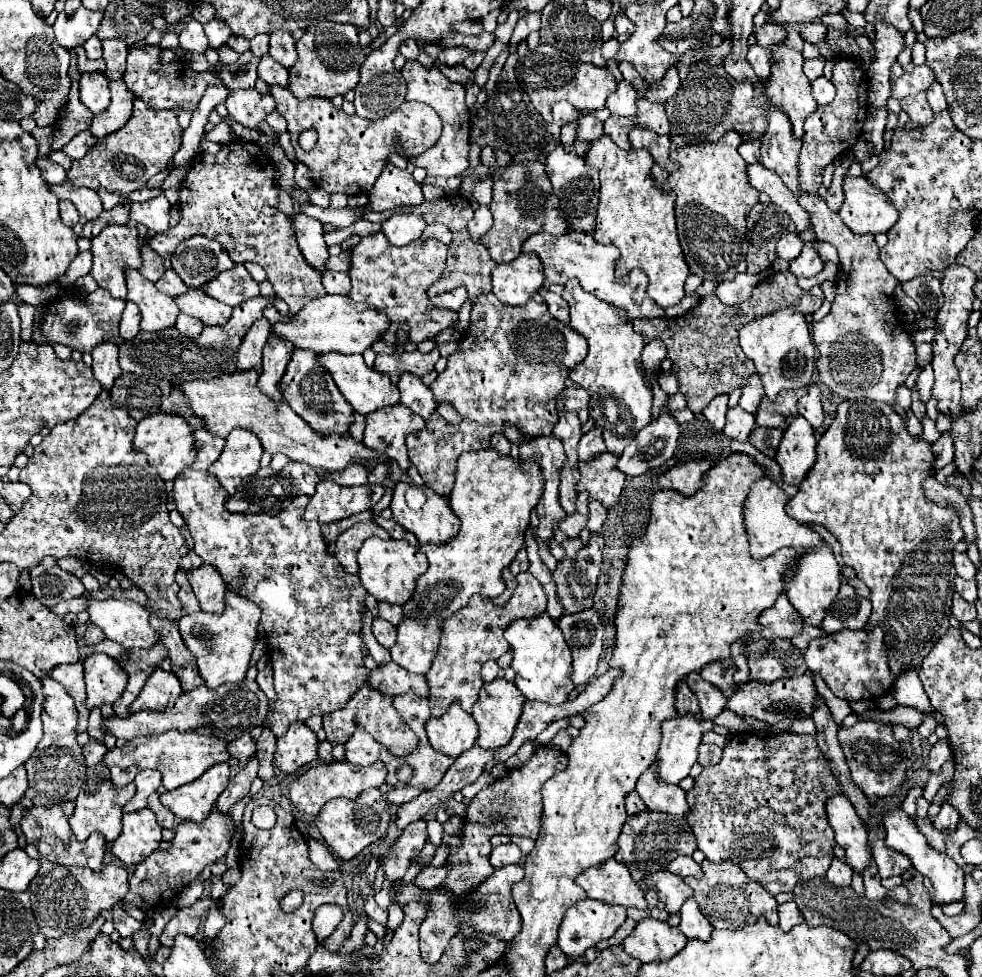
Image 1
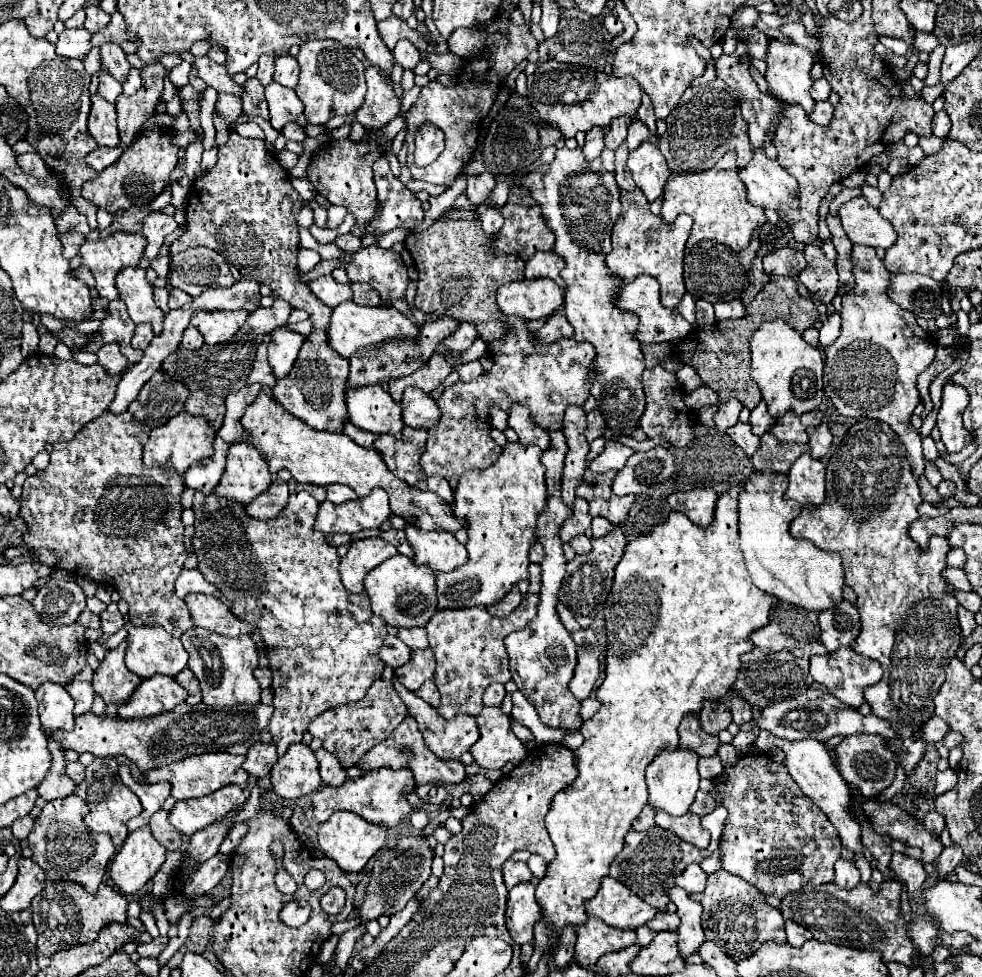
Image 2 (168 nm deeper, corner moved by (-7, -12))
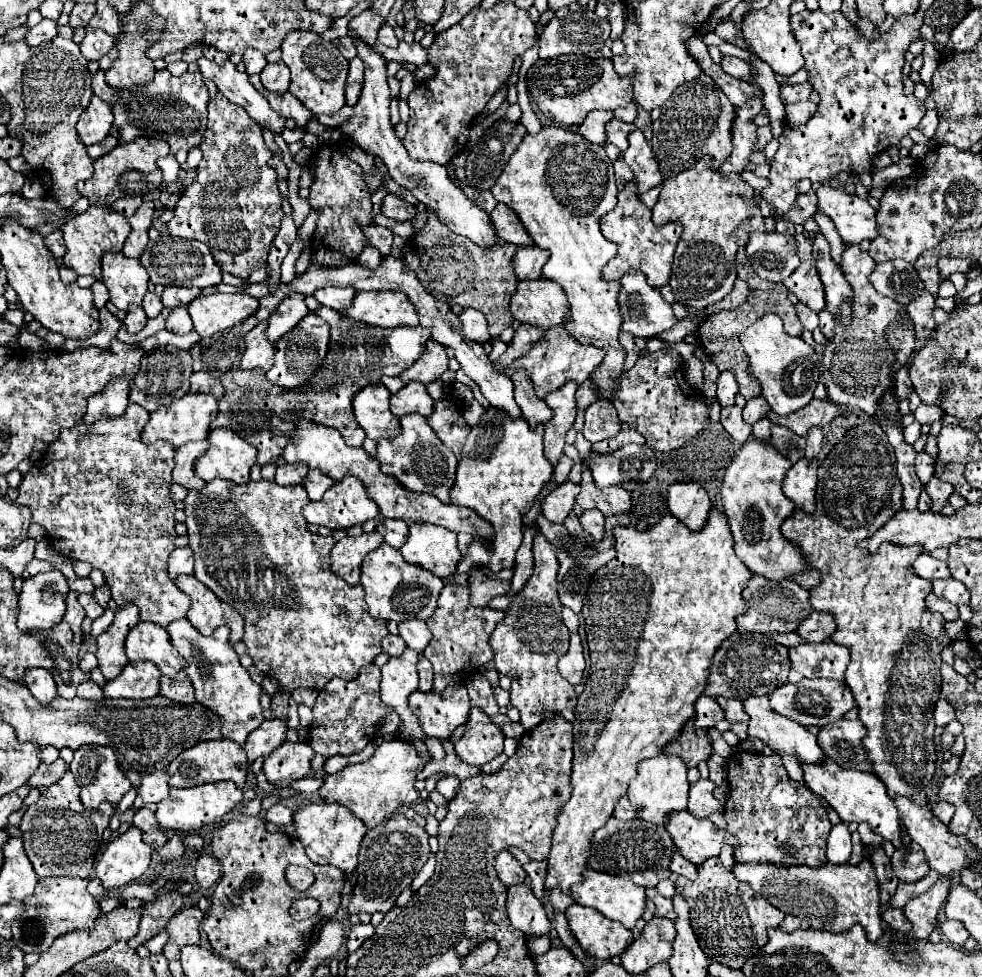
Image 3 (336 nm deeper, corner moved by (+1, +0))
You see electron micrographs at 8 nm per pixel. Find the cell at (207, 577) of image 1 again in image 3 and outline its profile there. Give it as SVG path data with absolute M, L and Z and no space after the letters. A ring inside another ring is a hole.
M193 574L179 576L175 580L177 588L183 590L191 598L191 608L187 612L187 620L205 636L213 634L219 626L231 628L231 644L237 644L243 640L243 616L237 614L231 606L221 602L207 586L203 586Z

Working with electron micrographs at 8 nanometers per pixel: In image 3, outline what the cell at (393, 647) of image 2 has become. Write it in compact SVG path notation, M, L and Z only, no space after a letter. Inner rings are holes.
M385 636L383 638L383 652L385 654L389 654L389 656L401 656L403 654L403 650L405 650L405 642L403 642L403 638L401 636Z

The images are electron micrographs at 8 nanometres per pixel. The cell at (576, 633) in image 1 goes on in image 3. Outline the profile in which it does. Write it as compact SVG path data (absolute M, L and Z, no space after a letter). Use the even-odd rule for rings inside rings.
M571 634L569 650L559 660L559 672L571 684L579 684L581 682L581 676L583 676L583 670L585 670L585 654L583 654L581 638L579 638L579 634Z

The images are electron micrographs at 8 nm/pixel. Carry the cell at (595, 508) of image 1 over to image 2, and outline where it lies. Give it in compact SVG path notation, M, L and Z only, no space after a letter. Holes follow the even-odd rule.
M593 518L591 530L593 530L593 538L601 538L613 530L613 524L607 518Z

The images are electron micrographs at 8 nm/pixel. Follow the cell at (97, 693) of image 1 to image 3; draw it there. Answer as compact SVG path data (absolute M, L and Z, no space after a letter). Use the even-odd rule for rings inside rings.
M129 604L123 610L117 610L113 624L97 638L97 660L99 670L107 680L113 680L121 674L125 664L129 662L125 656L125 636L139 622L139 610Z

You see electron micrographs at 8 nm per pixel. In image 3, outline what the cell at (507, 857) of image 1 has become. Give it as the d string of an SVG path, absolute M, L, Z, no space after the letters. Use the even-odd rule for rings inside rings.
M503 850L497 856L495 870L497 870L497 874L499 874L499 878L505 886L513 886L513 884L519 884L519 882L525 880L523 866L517 862L517 858L509 850Z

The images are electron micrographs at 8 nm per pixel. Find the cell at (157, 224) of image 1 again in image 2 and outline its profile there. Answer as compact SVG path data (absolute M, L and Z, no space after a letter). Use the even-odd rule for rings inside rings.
M151 212L145 220L143 220L143 234L147 238L147 246L143 250L143 258L153 260L159 254L159 248L165 242L165 236L171 234L177 228L177 222L173 216L167 216L163 212Z

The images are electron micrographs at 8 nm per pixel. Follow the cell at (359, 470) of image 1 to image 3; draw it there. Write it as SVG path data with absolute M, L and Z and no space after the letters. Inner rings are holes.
M309 470L307 474L307 480L305 480L305 490L307 494L311 496L311 500L319 500L327 488L331 488L331 484L335 484L329 476L323 476L323 472L315 472L315 470Z

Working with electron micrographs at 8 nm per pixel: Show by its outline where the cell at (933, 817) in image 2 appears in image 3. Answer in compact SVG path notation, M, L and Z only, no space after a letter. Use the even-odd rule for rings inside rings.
M941 800L941 802L935 802L931 810L933 810L933 814L935 814L943 824L949 824L949 820L953 818L953 812L955 812L955 808L953 808L951 804L943 802L943 800Z

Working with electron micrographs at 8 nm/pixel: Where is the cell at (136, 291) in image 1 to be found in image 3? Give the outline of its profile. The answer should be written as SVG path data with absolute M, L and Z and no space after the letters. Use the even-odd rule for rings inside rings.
M107 252L101 260L101 268L109 298L119 310L143 304L149 276L137 258L127 258L121 252Z

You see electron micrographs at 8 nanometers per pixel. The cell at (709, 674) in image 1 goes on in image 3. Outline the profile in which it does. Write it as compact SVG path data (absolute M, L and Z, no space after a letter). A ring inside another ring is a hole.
M717 696L715 698L717 700L717 704L725 710L725 718L727 720L743 720L743 722L747 722L749 720L749 716L747 716L747 712L745 712L745 708L743 708L743 702L739 702L739 700L727 700L727 698L723 698L723 696Z

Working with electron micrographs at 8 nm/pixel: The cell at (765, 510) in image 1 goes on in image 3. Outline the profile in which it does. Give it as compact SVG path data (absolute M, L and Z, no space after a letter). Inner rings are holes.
M749 438L749 442L741 446L731 464L725 468L721 484L723 512L733 532L735 554L753 574L775 582L789 580L791 576L809 570L809 564L799 546L787 540L779 530L781 522L795 510L795 502L789 500L781 490L781 480L791 466L793 464L787 462L787 458L779 456L775 448Z

